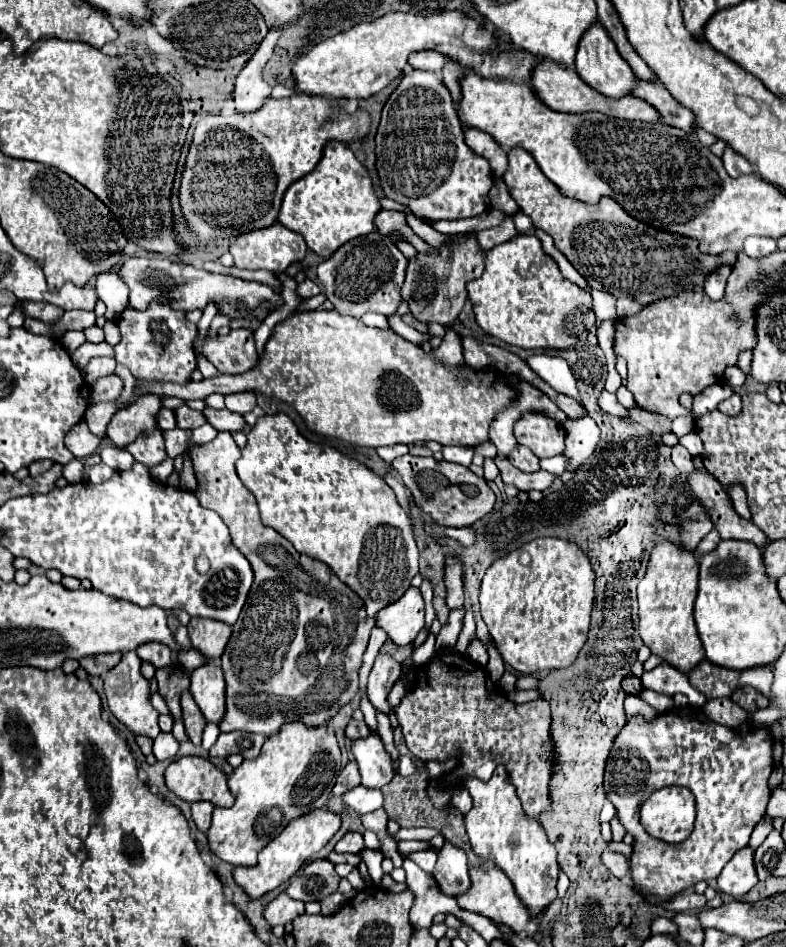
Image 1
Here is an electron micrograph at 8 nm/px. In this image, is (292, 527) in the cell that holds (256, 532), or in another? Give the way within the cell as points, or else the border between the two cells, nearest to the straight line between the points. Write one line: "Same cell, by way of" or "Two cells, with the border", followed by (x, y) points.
Two cells, with the border (251, 493), (256, 498), (261, 522), (266, 527), (275, 529), (282, 537), (290, 541), (298, 553), (316, 559)

